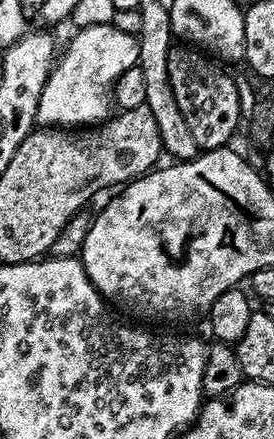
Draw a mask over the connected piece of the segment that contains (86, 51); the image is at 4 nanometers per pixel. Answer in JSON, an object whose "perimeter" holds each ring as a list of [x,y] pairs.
{"perimeter":[[[112,23],[80,28],[74,34],[76,36],[68,42],[64,52],[62,49],[61,55],[54,61],[53,67],[47,75],[47,81],[41,90],[41,102],[37,102],[36,125],[58,126],[64,130],[98,125],[112,115],[112,92],[115,83],[121,78],[121,74],[125,74],[125,70],[138,65],[139,37],[125,34],[125,30],[117,30]]]}

